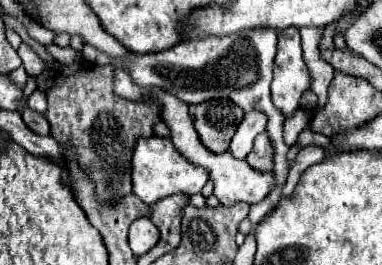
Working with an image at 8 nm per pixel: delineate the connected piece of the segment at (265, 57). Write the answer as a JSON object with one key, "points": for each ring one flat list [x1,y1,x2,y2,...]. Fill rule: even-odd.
{"points":[[249,28,227,36,207,36,183,40,177,46,155,52,155,54,133,54,129,52,121,64,129,72,137,86,155,86,167,90,187,104,199,104,211,98,229,98,237,106,247,110,263,110,269,118,267,134,275,148,275,176,277,186,287,178,287,146,283,142,283,114,275,110,271,102,271,80,273,80,273,58,277,54,277,30,273,28]]}

